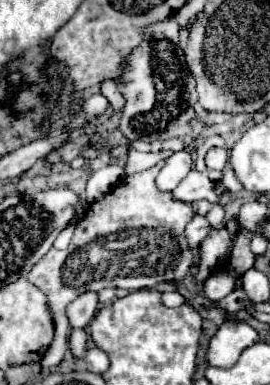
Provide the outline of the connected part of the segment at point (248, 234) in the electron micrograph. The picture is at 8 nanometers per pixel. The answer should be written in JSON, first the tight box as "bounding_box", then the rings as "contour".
{"bounding_box":[229,215,253,277],"contour":[[[235,215],[233,217],[235,223],[237,223],[237,237],[235,237],[235,247],[233,247],[233,253],[231,253],[231,259],[229,259],[229,273],[233,277],[241,277],[247,269],[253,267],[253,253],[249,249],[249,243],[253,239],[253,231],[245,229],[241,223],[239,223],[239,217]]]}

